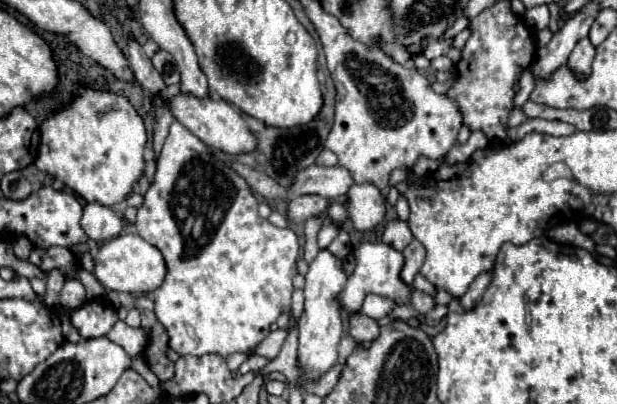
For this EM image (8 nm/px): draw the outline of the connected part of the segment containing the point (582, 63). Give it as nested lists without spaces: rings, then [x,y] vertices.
[[[581,39],[581,41],[575,45],[575,49],[573,49],[567,65],[569,65],[569,69],[575,73],[575,77],[587,79],[587,77],[591,75],[593,57],[595,57],[595,47],[591,47],[591,41],[589,41],[589,39]]]

